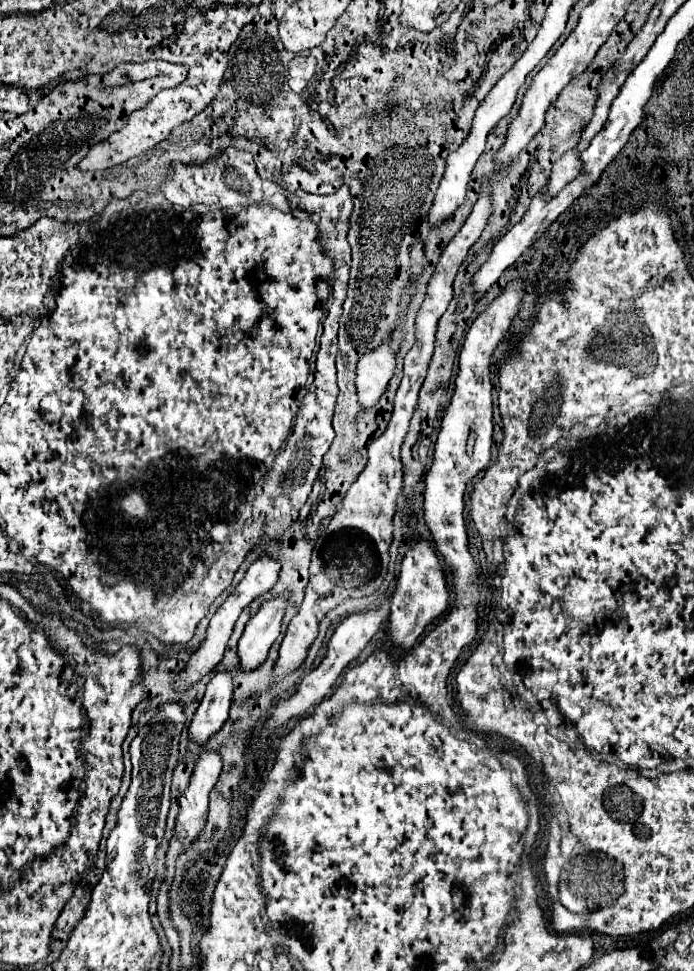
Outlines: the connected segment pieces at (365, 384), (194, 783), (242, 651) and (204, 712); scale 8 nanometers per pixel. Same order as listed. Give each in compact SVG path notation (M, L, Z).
M389 337L385 339L385 343L379 349L375 349L359 359L357 395L359 395L359 403L365 409L373 407L379 401L383 391L387 389L389 379L393 377L393 369L395 369L395 357L389 351Z
M205 747L205 751L201 753L201 757L199 757L199 761L195 765L195 771L191 775L189 787L179 797L179 817L177 817L177 825L175 825L175 835L173 835L171 845L169 845L169 851L167 851L167 879L169 879L167 881L167 891L171 889L171 883L173 883L173 877L175 877L175 863L177 863L179 855L185 849L189 849L201 837L201 833L205 829L207 811L209 811L209 793L215 787L219 773L221 773L221 757L215 751L209 751Z
M287 593L265 603L259 609L259 613L253 615L245 625L245 631L239 639L239 669L243 673L255 671L265 663L271 645L279 637L285 599L287 599Z
M219 673L213 675L203 701L199 703L193 721L189 725L189 741L205 747L209 739L221 731L229 717L229 707L231 707L231 695L233 695L233 681L229 673Z

